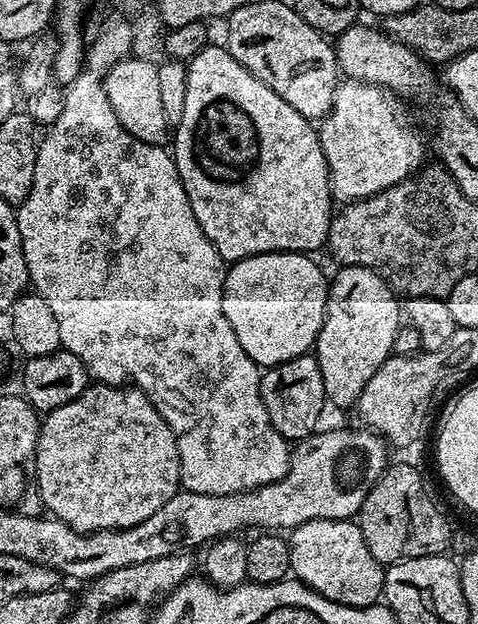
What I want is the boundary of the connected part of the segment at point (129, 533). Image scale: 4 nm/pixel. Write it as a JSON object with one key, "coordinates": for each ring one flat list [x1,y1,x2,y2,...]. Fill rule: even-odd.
{"coordinates":[[338,427,335,431,325,431,325,429,319,430,313,435,309,435,307,439,301,440,293,448,290,456,290,469,288,473,280,481,275,483,269,483,263,487,258,488,257,491,241,491,235,495,209,495,208,493,192,493,191,491,179,490,168,501,164,501,164,505,160,505,160,509,156,509,156,513,152,513,152,517,148,517,144,521,140,521,140,525,132,525,131,527,115,527,112,531,102,531,102,537,98,537,96,541,96,551,100,551,98,555,102,555,102,563,98,563,98,571,102,575,112,573,112,565,114,565,114,571,116,569,124,569,128,565,140,565,141,563,147,563,148,561,156,561,156,557,168,557,169,555,177,555,179,551,190,551,195,549,194,547,201,548,203,545,209,545,214,542,215,539,221,539,223,537,233,536,235,533,242,533,245,527,258,527,254,529,282,529,278,527,286,527,285,529,293,529,304,525,308,521,316,521,317,519,348,519,353,520,357,516,358,511,364,505,364,501,368,497,368,493,373,487,378,484,379,479,385,473,388,460,386,460,386,451,388,452,388,444,385,439,380,435,374,434,369,429,357,429,353,431,350,427]]}

